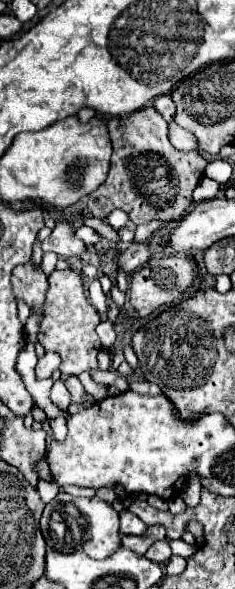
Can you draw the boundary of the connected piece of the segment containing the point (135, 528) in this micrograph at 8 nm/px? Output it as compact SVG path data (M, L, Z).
M123 510L119 516L121 516L121 532L123 532L123 534L135 534L135 536L145 534L147 524L145 524L145 522L141 522L135 514L131 514L131 512Z

